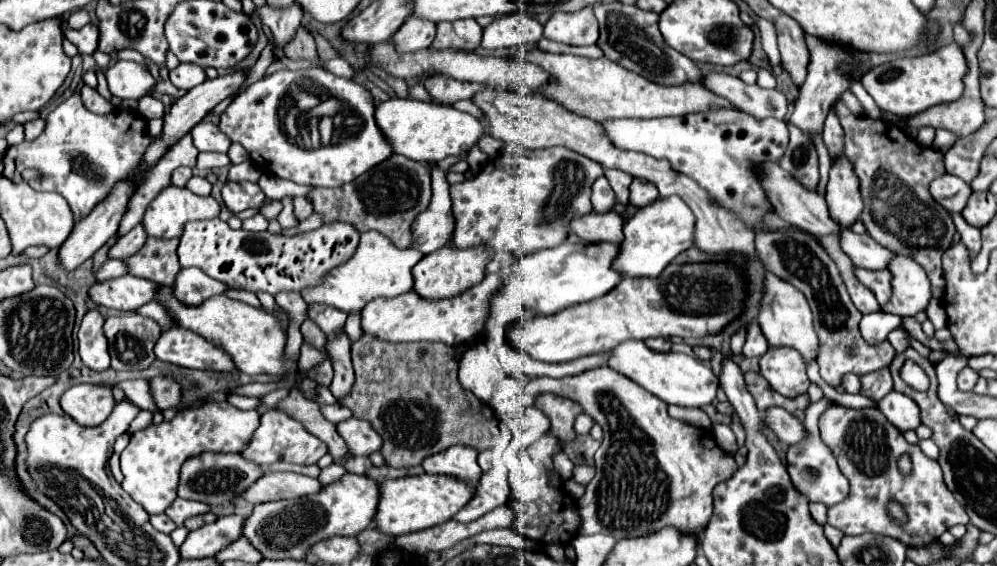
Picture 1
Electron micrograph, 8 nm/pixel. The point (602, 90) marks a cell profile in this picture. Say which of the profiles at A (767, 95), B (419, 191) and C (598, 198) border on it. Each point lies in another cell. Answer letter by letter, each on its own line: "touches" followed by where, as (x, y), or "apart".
A: touches (716, 94)
B: apart
C: apart

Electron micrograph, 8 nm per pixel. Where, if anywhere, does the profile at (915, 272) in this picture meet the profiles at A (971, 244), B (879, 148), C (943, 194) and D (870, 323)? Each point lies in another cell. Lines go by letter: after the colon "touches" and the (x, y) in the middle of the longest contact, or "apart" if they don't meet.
A: apart
B: touches (917, 264)
C: apart
D: touches (891, 312)

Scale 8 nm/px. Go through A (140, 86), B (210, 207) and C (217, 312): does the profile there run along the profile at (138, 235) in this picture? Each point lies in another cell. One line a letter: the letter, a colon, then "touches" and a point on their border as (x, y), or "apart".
A: apart
B: touches (145, 229)
C: apart

